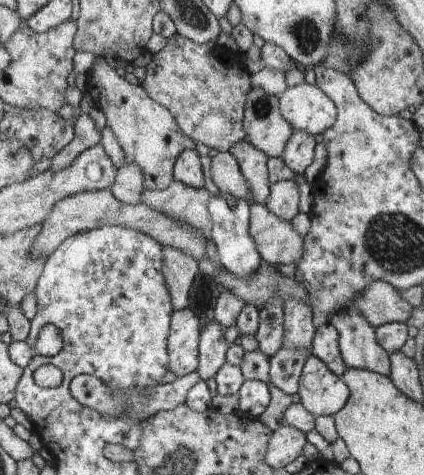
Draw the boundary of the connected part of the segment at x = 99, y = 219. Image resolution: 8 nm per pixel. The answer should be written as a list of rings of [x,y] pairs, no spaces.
[[[110,188],[83,191],[55,203],[51,215],[41,223],[41,231],[33,241],[33,249],[29,249],[29,255],[31,255],[31,259],[48,258],[68,237],[105,225],[123,225],[123,227],[139,229],[141,233],[147,233],[153,239],[157,239],[161,245],[177,248],[197,261],[209,259],[206,248],[212,240],[211,237],[207,238],[205,235],[201,235],[201,231],[193,229],[191,225],[183,225],[181,221],[167,217],[161,211],[151,209],[145,203],[123,203],[111,193]]]

